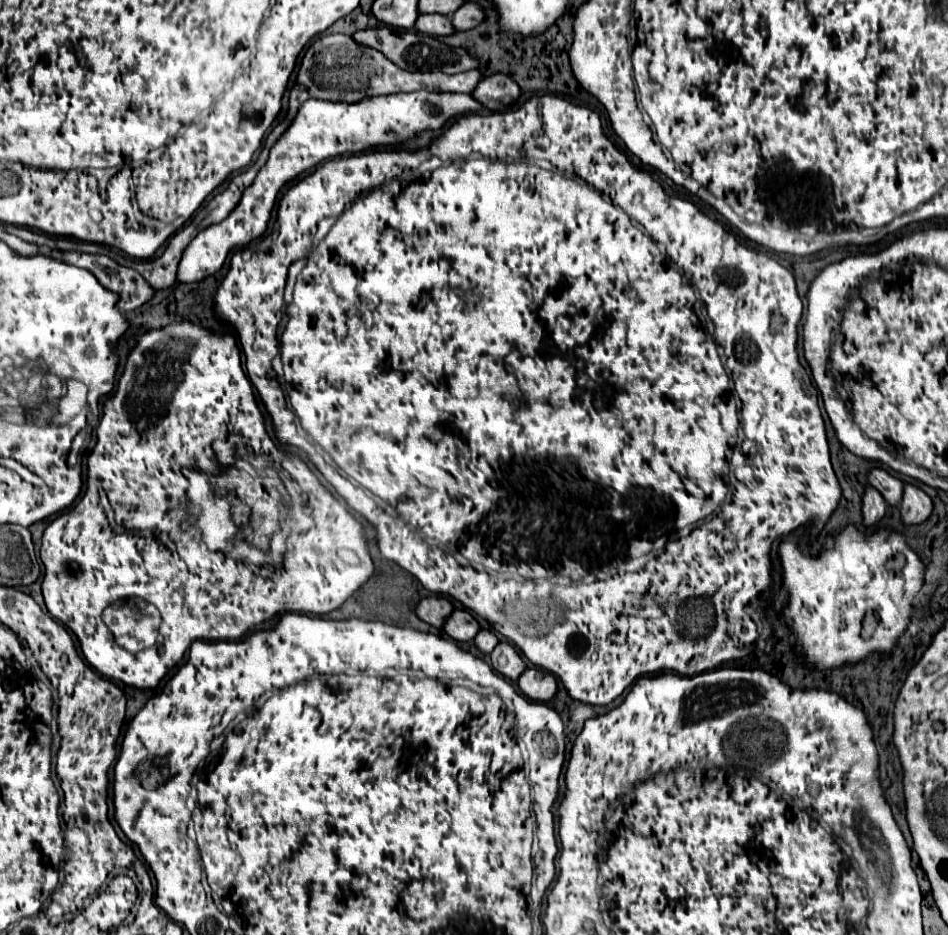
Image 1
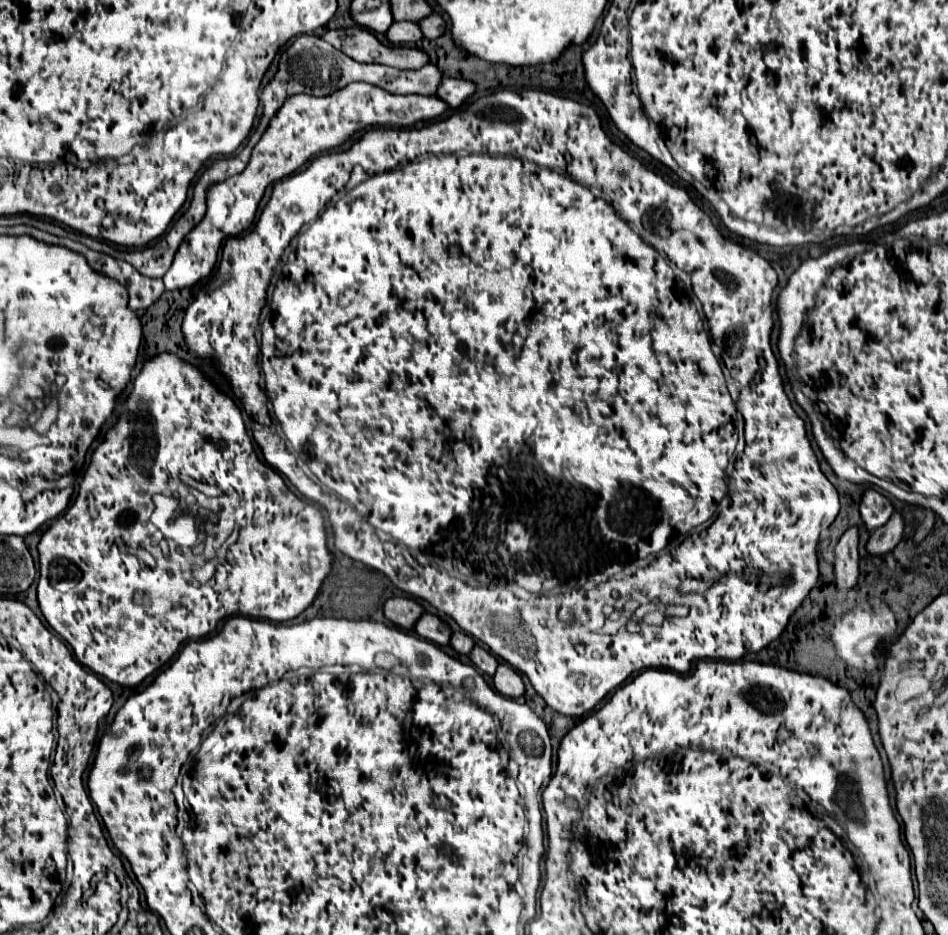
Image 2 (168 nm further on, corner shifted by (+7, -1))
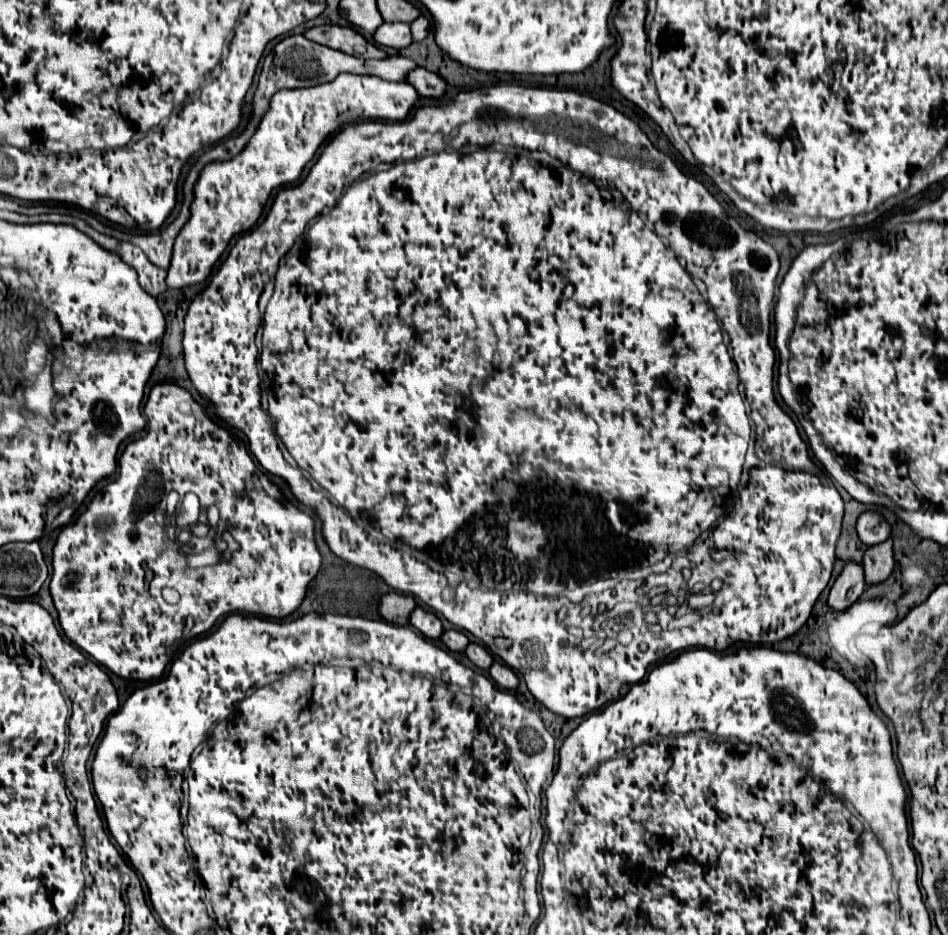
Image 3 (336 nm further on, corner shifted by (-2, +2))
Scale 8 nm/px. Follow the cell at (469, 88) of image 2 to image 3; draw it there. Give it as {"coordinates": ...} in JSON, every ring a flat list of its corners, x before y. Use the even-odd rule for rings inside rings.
{"coordinates":[[423,67,413,69,413,73,409,73,407,83,411,83,419,95,423,97,441,97,447,89,445,79,441,79,437,73,431,73]]}

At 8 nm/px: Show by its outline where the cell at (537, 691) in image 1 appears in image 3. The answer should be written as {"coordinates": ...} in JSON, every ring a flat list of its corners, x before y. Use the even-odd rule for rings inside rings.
{"coordinates":[[495,661,495,663,489,667,489,675,491,675,491,679,493,679,499,687,503,687,503,689,515,689,515,687,519,685,517,675,515,675,507,665,503,665,503,663,499,663,499,661]]}

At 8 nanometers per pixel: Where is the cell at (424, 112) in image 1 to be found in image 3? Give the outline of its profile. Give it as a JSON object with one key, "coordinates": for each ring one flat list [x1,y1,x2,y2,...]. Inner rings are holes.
{"coordinates":[[341,73,329,83,307,89,281,89,273,95,261,125,245,149,229,161,213,161,205,165,193,185,193,203,189,221,173,245,171,265,167,269,167,287,189,287,205,281,227,249,229,241,249,231,263,213,271,191,295,183,305,165,315,157,319,145,339,127,367,121,387,119,403,121,417,101,417,91,405,81,381,81,381,77]]}

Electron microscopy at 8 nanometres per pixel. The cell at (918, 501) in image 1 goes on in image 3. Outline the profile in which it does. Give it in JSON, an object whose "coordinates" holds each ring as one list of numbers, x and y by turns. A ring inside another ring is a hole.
{"coordinates":[[887,539,885,543,881,545,875,545,875,547,869,547,865,551,865,557,863,557,863,571,865,571,865,585,871,587,871,585,877,585,877,583,883,583,891,571,893,571,893,549,891,549,891,539]]}

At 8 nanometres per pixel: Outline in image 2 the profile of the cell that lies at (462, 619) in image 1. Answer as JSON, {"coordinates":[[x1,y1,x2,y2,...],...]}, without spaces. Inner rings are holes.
{"coordinates":[[422,614,420,620,416,622,414,630,416,630,422,638,426,638,426,640,430,640,430,642,436,642,436,644,440,644,440,646,446,646,448,640,450,640,450,636,452,636,450,626,448,626,446,622,442,622,436,614]]}

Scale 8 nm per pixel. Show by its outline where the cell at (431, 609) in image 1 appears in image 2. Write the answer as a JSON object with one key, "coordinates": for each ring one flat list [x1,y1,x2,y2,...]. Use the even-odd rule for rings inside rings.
{"coordinates":[[398,596,398,598,390,598,384,604,384,616,404,630,412,630,416,626,416,618,420,618,422,614,424,608,412,598]]}

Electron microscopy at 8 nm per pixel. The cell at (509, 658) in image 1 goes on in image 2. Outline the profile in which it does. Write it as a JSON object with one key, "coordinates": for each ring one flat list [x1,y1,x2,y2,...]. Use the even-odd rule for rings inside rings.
{"coordinates":[[476,646,476,648,470,652,470,658,472,658,474,666,476,666,480,672,488,674,488,676,492,676,492,672,496,672,496,668,498,668,496,656,490,654,488,650,484,650,482,646]]}

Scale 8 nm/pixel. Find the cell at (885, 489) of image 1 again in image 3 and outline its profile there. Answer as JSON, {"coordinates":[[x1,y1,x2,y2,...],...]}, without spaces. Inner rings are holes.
{"coordinates":[[867,511,857,521,857,535,865,545,879,545,889,539,889,525,877,513]]}

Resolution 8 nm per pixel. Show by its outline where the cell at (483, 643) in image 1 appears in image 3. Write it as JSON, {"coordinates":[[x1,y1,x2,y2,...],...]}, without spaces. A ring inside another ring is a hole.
{"coordinates":[[455,629,445,631,439,639,441,639,441,643,443,643,449,651,463,651,463,649,467,647,467,643,469,643,467,635,461,633,461,631,455,631]]}

